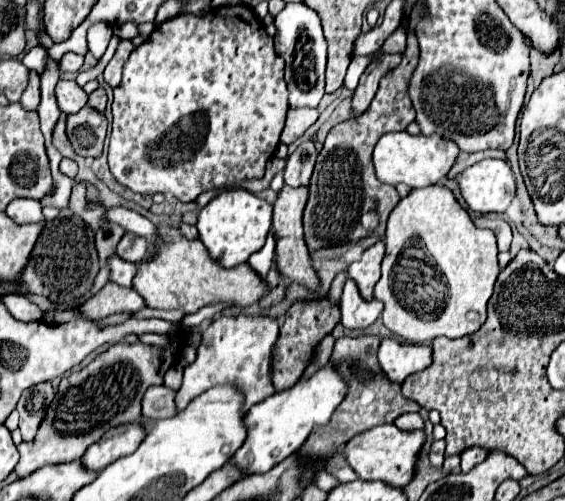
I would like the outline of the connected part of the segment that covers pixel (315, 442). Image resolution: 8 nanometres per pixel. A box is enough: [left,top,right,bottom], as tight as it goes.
[301,335,421,457]

